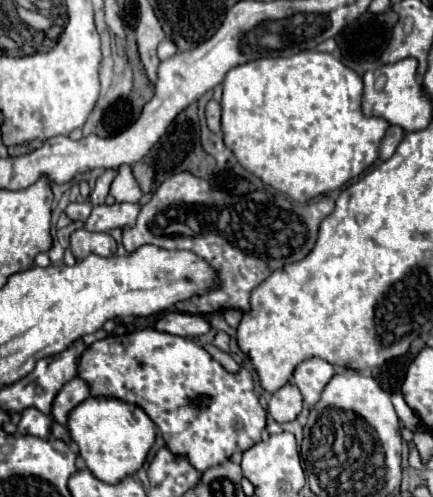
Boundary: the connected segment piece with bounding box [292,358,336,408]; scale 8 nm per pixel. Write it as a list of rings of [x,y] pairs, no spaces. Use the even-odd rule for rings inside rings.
[[[310,358],[298,364],[292,382],[300,388],[304,402],[312,408],[316,406],[316,400],[320,400],[322,390],[326,388],[326,384],[332,380],[334,374],[336,370],[332,364],[328,364],[322,358]]]

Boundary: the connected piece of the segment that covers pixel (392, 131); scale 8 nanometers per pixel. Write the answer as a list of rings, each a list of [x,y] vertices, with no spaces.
[[[390,126],[384,140],[382,140],[382,146],[380,146],[380,158],[388,160],[396,152],[402,138],[404,138],[404,130],[400,126]]]

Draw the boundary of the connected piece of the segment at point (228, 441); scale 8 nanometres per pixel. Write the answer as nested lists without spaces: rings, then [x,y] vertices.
[[[154,328],[136,330],[124,336],[108,334],[104,340],[88,346],[78,362],[78,378],[88,384],[90,396],[94,398],[118,398],[142,408],[160,428],[170,452],[188,458],[198,472],[220,466],[232,454],[246,452],[258,444],[266,426],[266,410],[254,394],[254,382],[248,370],[242,368],[238,374],[230,374],[200,344]]]

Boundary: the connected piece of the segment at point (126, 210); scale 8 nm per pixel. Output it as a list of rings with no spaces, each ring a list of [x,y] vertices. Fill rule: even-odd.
[[[116,202],[112,206],[94,204],[92,214],[86,220],[86,230],[106,232],[106,230],[112,230],[112,228],[132,226],[136,222],[138,214],[140,214],[140,208],[142,208],[142,204],[138,204],[138,202],[134,202],[134,204]]]

